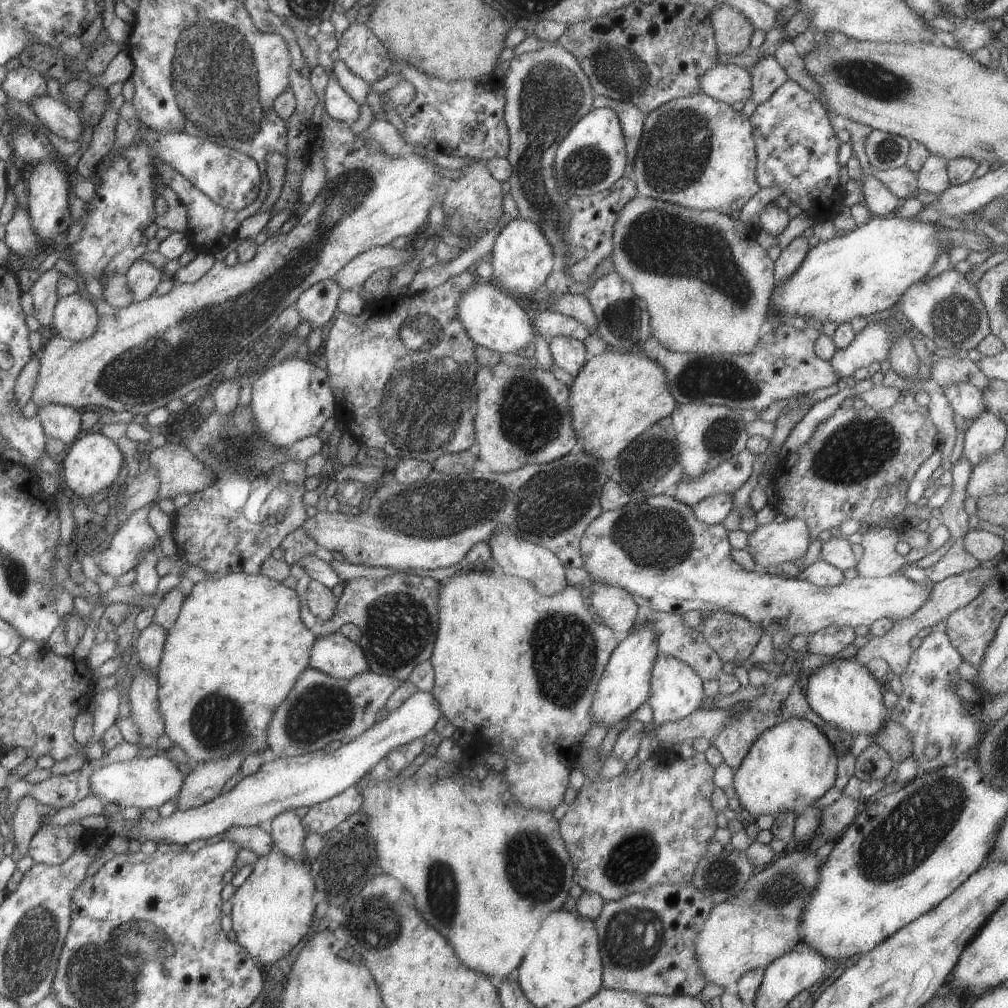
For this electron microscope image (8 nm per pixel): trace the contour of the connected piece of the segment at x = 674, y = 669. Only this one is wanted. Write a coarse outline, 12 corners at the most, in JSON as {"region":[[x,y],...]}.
{"region":[[658,652],[646,700],[655,726],[698,708],[701,677]]}

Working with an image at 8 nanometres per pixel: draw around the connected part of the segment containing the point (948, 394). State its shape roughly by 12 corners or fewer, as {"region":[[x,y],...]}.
{"region":[[972,384],[942,387],[953,413],[971,422],[985,410],[982,392]]}

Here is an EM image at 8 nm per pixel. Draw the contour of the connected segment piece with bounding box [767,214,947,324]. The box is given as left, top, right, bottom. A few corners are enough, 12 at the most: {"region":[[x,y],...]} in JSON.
{"region":[[871,215],[819,241],[767,310],[887,314],[936,256],[934,226]]}

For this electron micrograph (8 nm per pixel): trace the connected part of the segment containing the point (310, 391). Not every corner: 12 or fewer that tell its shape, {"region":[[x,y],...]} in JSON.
{"region":[[288,358],[251,382],[263,441],[287,450],[333,417],[315,362]]}

